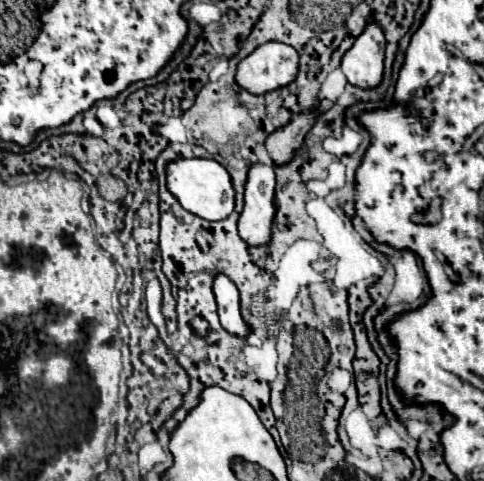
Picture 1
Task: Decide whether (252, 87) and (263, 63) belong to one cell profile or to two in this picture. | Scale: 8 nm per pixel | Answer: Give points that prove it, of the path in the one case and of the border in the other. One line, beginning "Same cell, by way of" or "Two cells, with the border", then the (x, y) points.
Same cell, by way of (256, 75)

